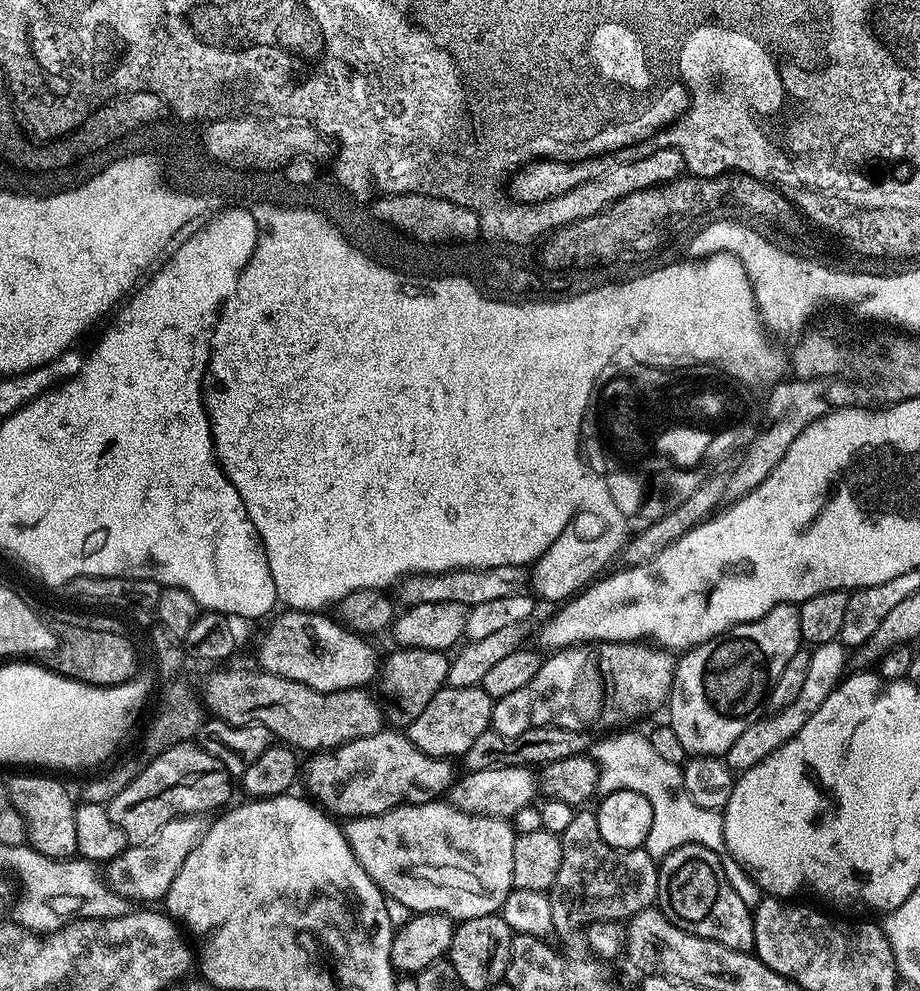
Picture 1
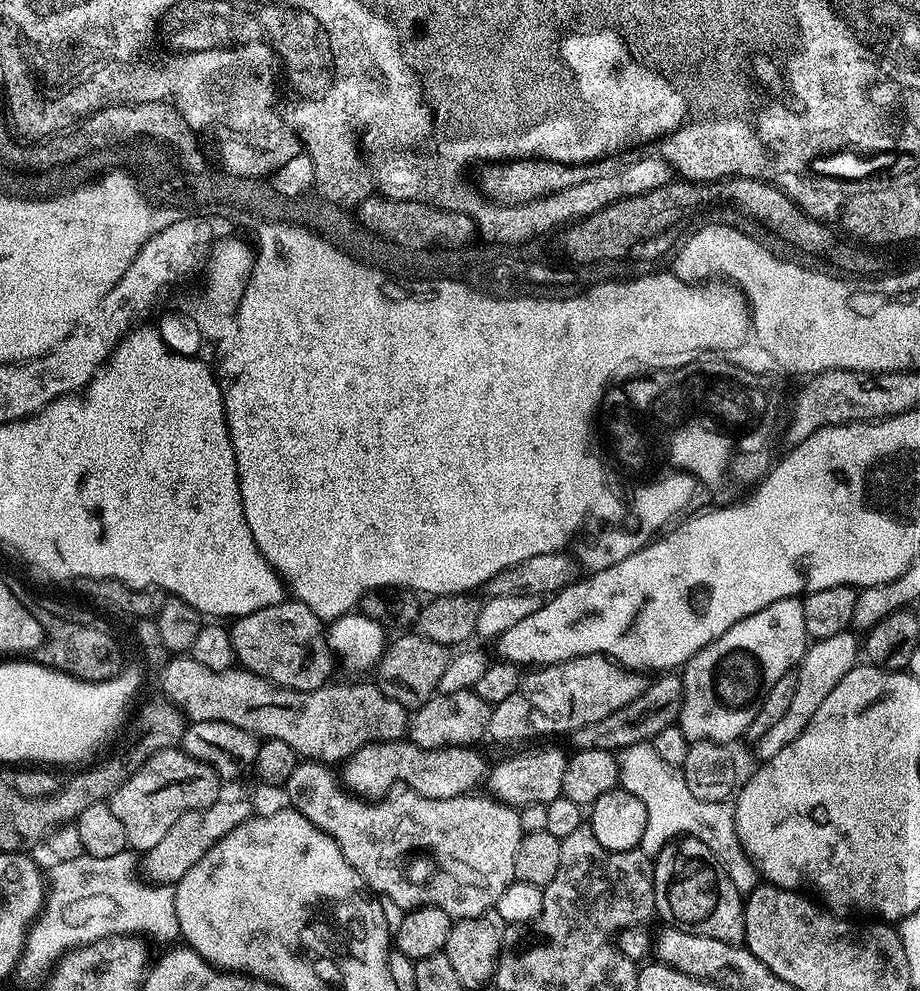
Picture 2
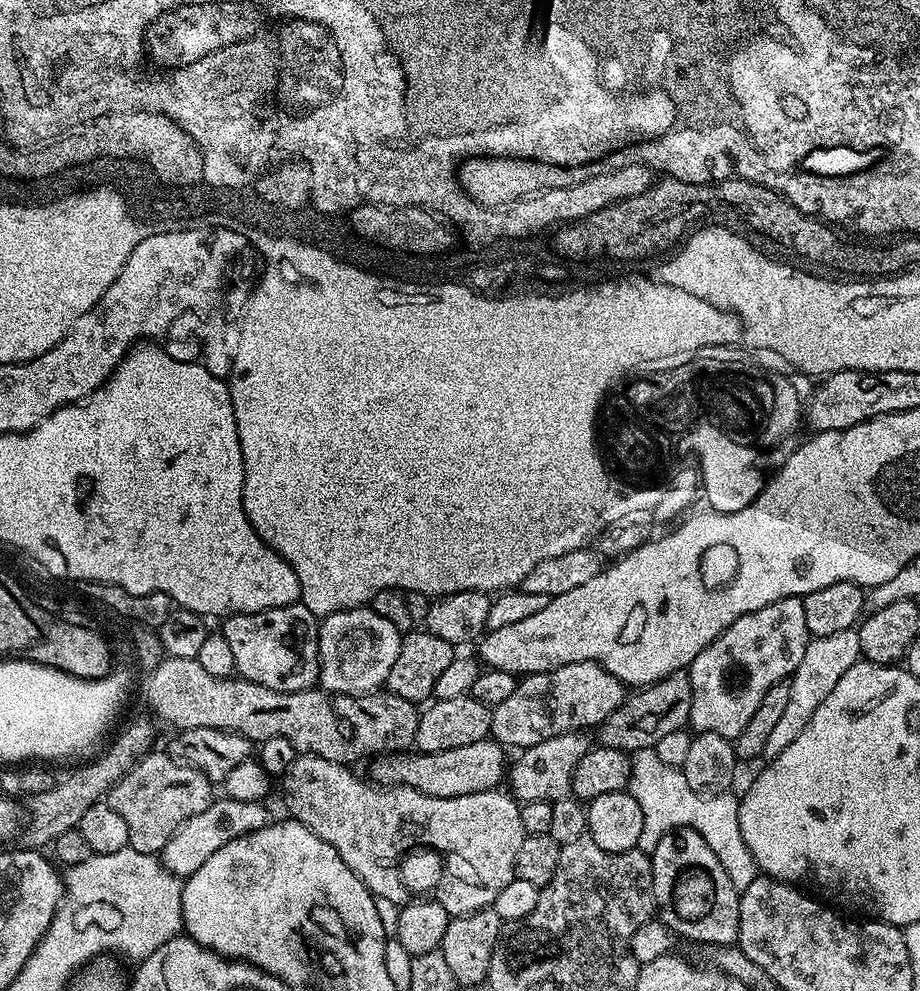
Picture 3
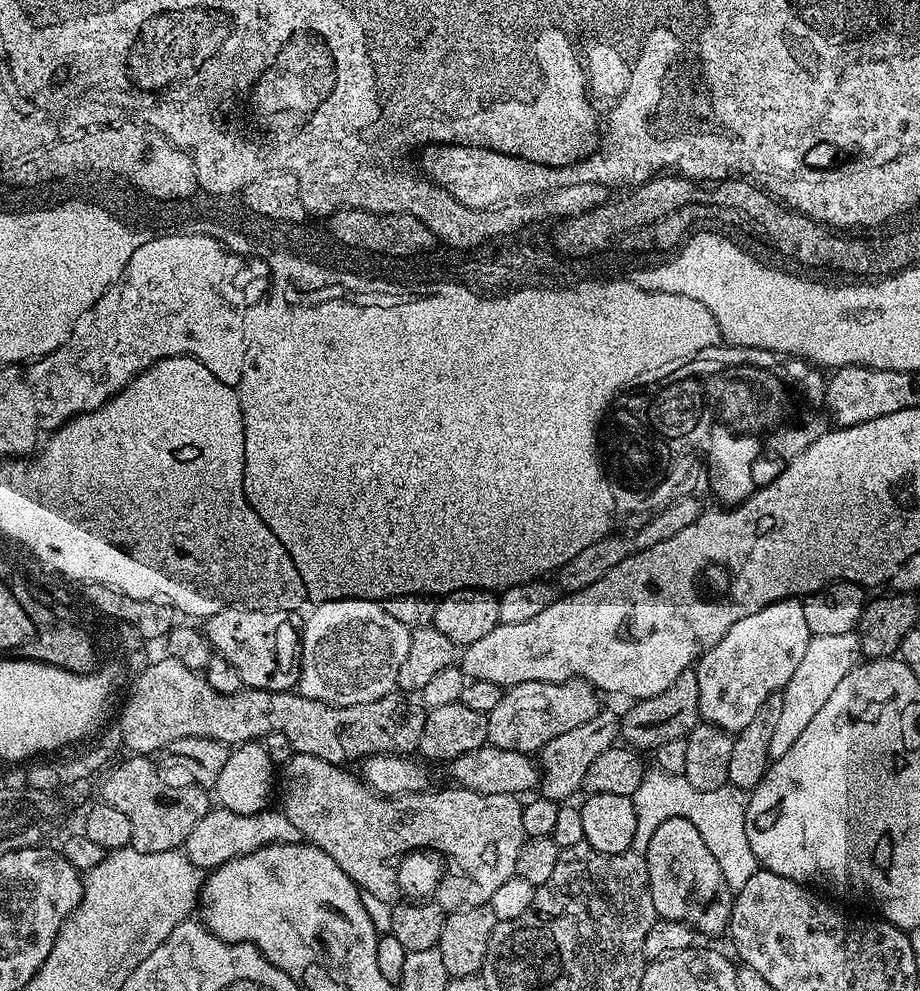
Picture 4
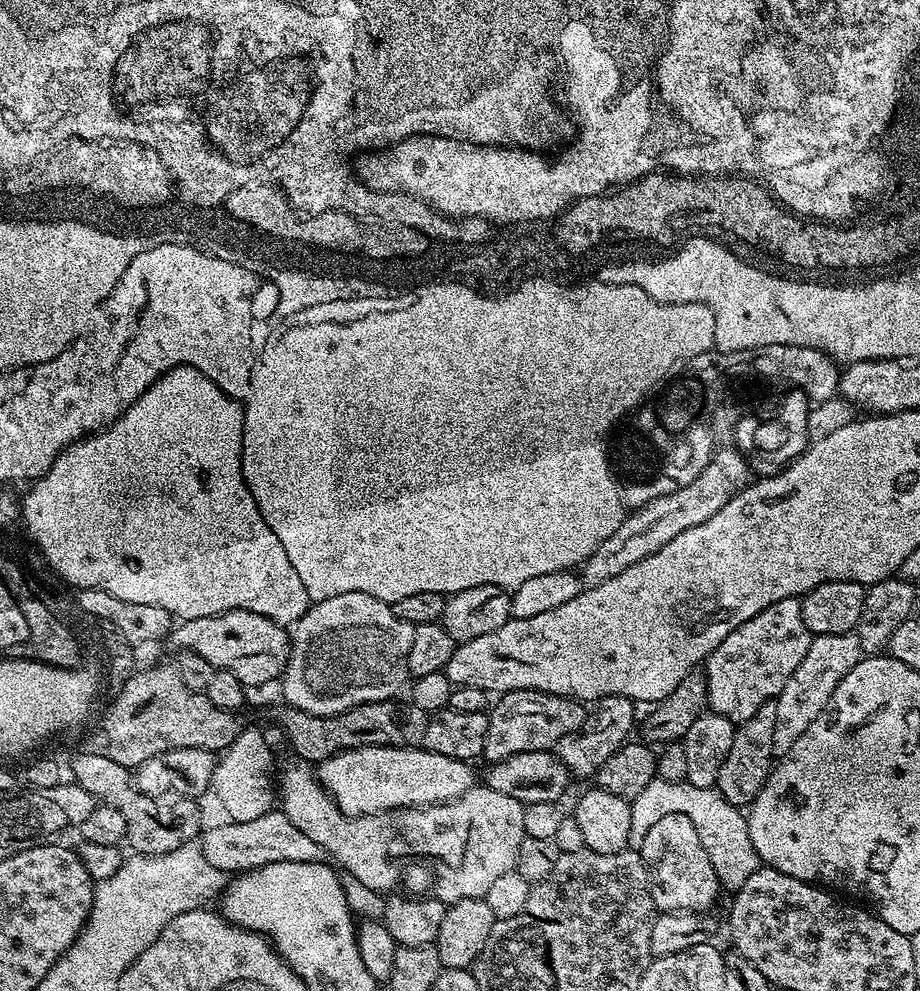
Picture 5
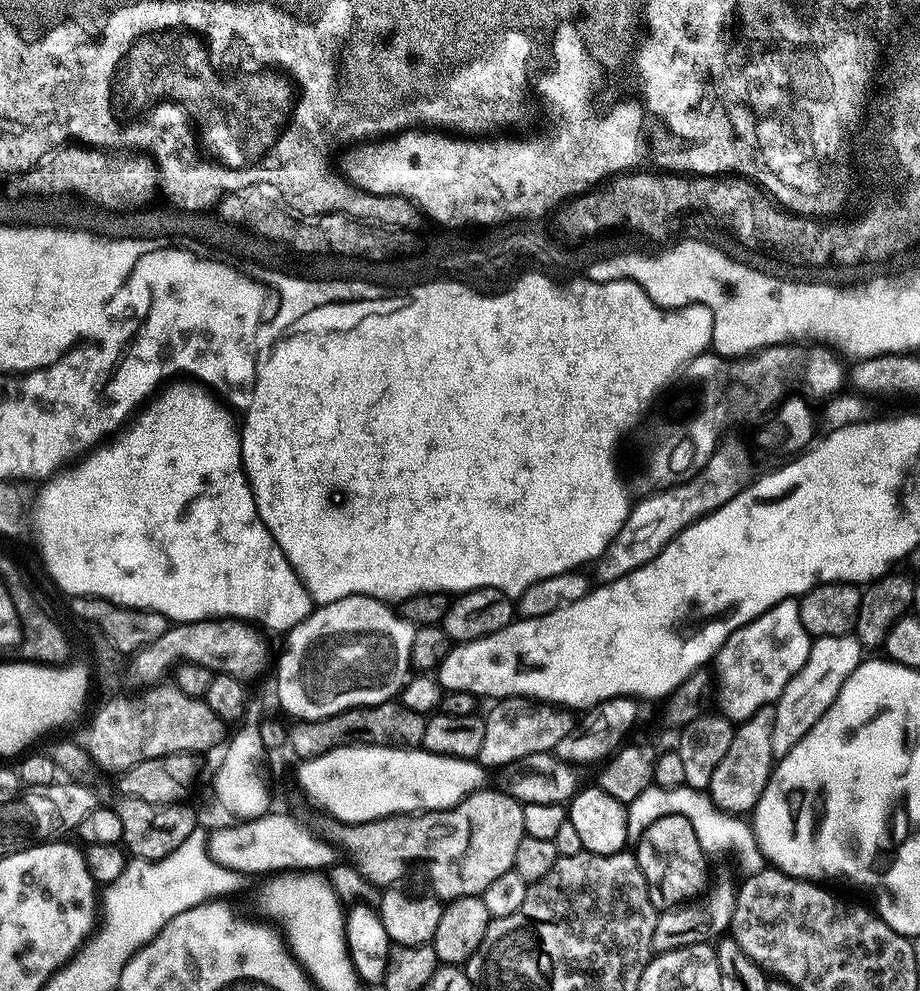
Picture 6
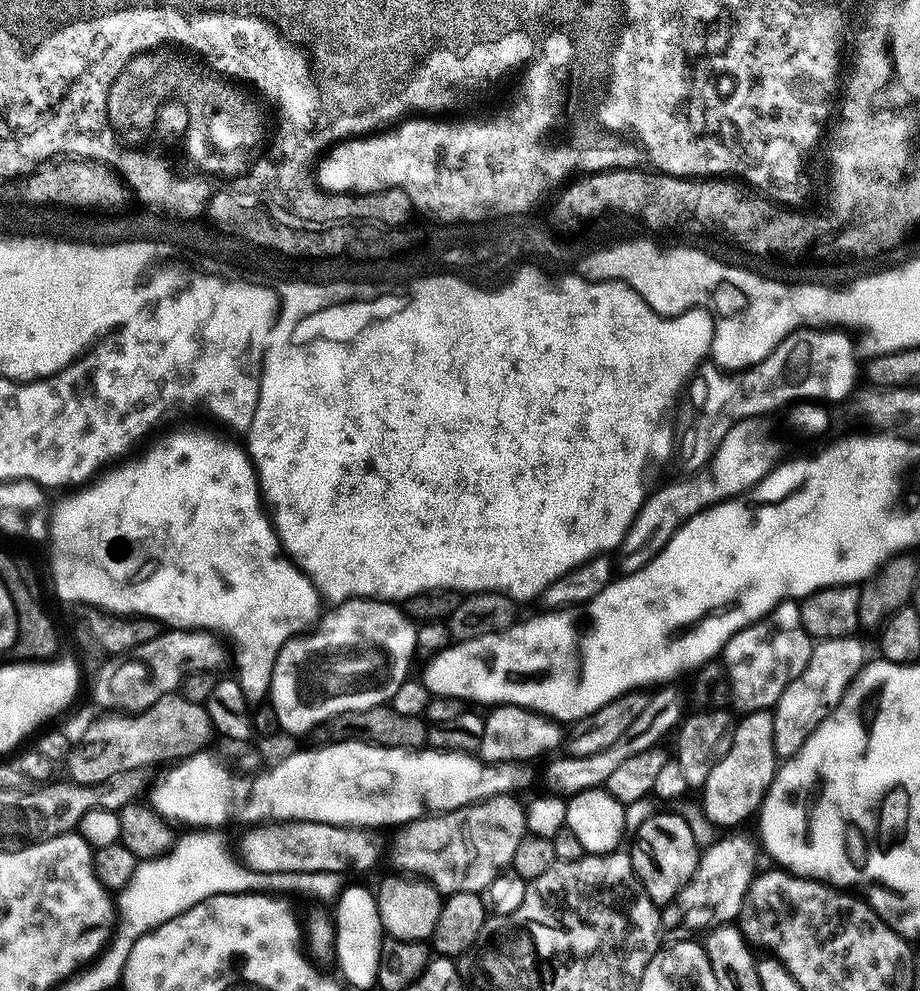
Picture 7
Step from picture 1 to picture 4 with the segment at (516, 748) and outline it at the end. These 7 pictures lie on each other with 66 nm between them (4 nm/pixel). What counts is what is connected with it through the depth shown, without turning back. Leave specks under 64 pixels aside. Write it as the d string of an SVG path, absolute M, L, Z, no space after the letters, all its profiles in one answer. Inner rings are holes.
M693 667L682 670L678 678L662 690L662 694L652 695L648 699L637 700L621 715L621 741L639 752L652 752L664 742L687 737L700 722L698 706L698 678Z

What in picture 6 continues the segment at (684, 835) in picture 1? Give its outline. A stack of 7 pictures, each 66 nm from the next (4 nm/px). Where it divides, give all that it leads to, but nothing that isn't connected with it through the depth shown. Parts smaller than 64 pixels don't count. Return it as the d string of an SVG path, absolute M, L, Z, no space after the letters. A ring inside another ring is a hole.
M650 787L642 790L634 802L627 804L628 810L628 838L635 842L642 838L642 834L658 818L667 816L681 816L694 826L694 834L698 834L698 842L705 854L712 852L734 852L740 862L741 873L744 876L758 874L766 867L766 861L762 850L756 841L756 833L752 831L752 825L747 819L739 815L721 811L713 803L712 797L707 791L698 788L658 788Z

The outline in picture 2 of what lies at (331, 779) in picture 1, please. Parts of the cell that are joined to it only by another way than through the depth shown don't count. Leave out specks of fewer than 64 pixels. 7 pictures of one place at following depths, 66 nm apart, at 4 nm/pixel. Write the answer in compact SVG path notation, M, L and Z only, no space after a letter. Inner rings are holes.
M407 739L387 740L381 744L362 746L354 755L343 761L342 784L349 793L360 798L383 798L393 791L395 784L426 798L458 798L469 795L485 783L490 771L482 757L472 746L463 748L420 748Z

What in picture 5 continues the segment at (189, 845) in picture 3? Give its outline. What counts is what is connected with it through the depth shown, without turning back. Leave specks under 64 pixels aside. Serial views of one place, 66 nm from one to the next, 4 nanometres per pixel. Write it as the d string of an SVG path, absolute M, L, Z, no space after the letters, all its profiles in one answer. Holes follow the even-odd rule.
M271 810L253 821L225 823L214 825L198 840L206 862L222 873L239 874L274 862L314 862L321 859L322 849L318 842L306 838L306 834L302 834L302 830L298 830L298 826L294 826L294 822L290 822L283 811Z

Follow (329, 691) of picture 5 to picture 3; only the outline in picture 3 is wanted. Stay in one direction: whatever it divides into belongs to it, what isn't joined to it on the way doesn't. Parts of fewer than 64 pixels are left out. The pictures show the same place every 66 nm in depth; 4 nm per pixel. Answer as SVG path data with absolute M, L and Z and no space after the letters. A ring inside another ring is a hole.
M349 610L332 612L321 619L317 627L319 642L319 687L325 692L344 696L369 695L379 691L386 683L390 669L401 649L403 635L399 625L388 628L360 628L352 624Z

